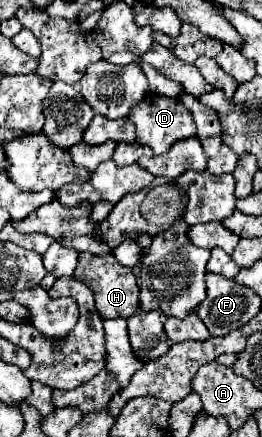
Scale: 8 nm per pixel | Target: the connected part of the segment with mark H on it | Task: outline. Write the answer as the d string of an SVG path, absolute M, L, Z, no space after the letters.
M82 252L78 256L78 266L74 270L74 278L86 284L94 292L96 300L96 310L98 314L108 320L108 318L130 318L138 310L138 284L132 274L132 270L116 264L116 258L112 254L104 256L94 256L90 252Z

